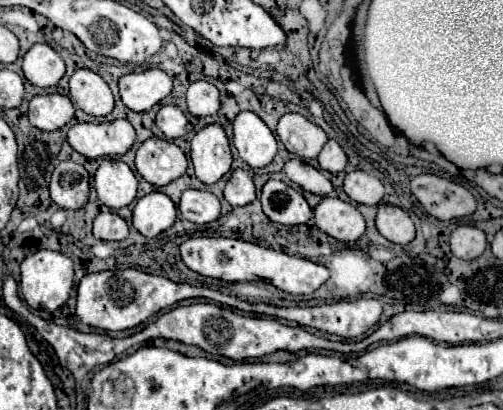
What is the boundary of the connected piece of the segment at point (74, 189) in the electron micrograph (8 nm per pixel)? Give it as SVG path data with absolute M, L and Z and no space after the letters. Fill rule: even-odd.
M61 162L49 182L51 200L65 210L79 210L89 200L89 172L77 162Z

